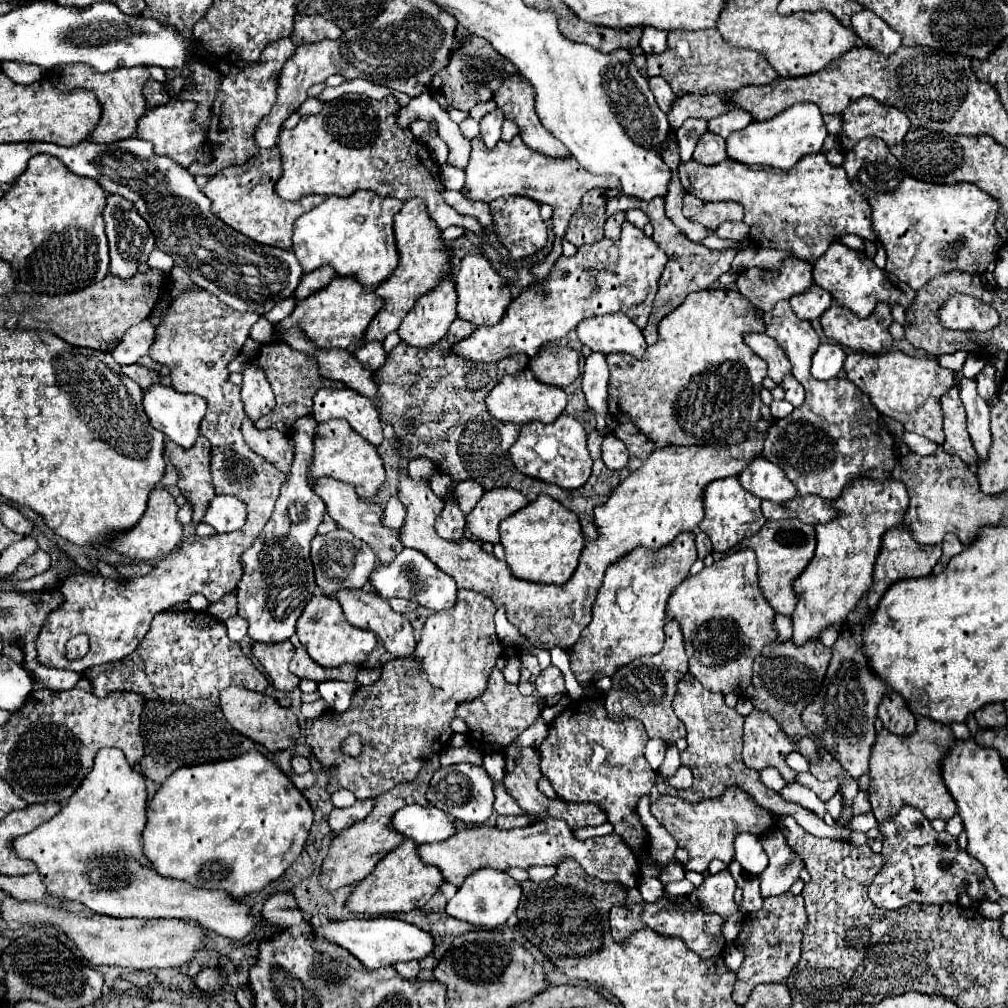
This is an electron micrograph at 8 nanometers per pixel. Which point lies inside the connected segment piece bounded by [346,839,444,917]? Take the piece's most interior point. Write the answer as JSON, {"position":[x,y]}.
{"position":[401,882]}

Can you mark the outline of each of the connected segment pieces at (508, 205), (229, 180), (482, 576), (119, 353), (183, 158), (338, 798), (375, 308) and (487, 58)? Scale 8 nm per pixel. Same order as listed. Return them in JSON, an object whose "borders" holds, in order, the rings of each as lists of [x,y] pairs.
{"borders":[[[[508,195],[508,197],[498,197],[490,203],[492,209],[492,217],[494,217],[494,231],[498,235],[498,239],[502,241],[502,245],[510,251],[512,259],[522,259],[528,257],[536,251],[540,251],[546,241],[546,223],[540,217],[540,203],[532,201],[530,197],[522,197],[522,195]]],[[[262,149],[258,157],[252,157],[246,165],[232,165],[214,175],[206,187],[204,195],[212,201],[212,213],[220,217],[226,225],[240,231],[242,235],[280,249],[292,249],[292,227],[294,221],[304,215],[310,205],[306,201],[282,201],[274,191],[276,181],[282,177],[280,149]]],[[[750,429],[746,441],[728,447],[668,445],[664,449],[656,449],[640,469],[630,473],[612,491],[604,505],[594,509],[598,539],[586,545],[576,573],[564,585],[542,585],[518,579],[510,573],[506,561],[486,553],[474,541],[462,539],[462,543],[454,545],[438,537],[434,523],[442,511],[442,499],[434,495],[428,481],[414,481],[408,473],[402,473],[398,493],[398,499],[404,503],[408,513],[406,523],[400,527],[400,539],[404,547],[422,551],[438,569],[452,575],[458,587],[486,593],[496,607],[506,605],[510,623],[516,625],[528,641],[544,641],[544,647],[548,649],[556,643],[568,651],[576,645],[582,629],[592,619],[592,603],[602,585],[606,567],[618,557],[630,553],[634,547],[642,545],[646,549],[660,549],[672,543],[682,531],[694,531],[704,519],[704,487],[716,479],[740,475],[750,461],[762,455],[764,439],[766,433]]],[[[146,319],[128,329],[126,337],[116,345],[112,355],[120,365],[132,365],[140,357],[148,355],[148,349],[154,343],[154,339],[156,339],[156,329],[152,327],[150,319]]],[[[170,99],[170,103],[154,107],[150,111],[146,111],[146,115],[138,121],[138,137],[152,141],[154,143],[154,151],[158,155],[166,155],[166,157],[174,157],[180,165],[188,167],[190,163],[196,161],[196,149],[206,141],[206,129],[194,121],[192,113],[196,109],[194,101],[176,101]]],[[[339,789],[331,795],[332,803],[337,808],[346,808],[356,802],[356,797],[351,797],[351,792],[347,789]]],[[[336,277],[318,293],[310,295],[304,301],[298,301],[294,313],[280,321],[280,329],[300,327],[322,349],[356,347],[362,343],[362,335],[366,333],[376,313],[382,309],[382,303],[382,297],[378,297],[374,291],[364,291],[362,283],[354,277]]],[[[470,35],[470,43],[462,45],[462,51],[454,53],[448,67],[438,71],[432,79],[432,93],[438,99],[444,99],[446,109],[460,109],[460,111],[470,111],[476,103],[492,99],[494,89],[504,81],[506,75],[516,73],[514,65],[506,61],[498,51],[492,49],[490,43],[486,43],[480,37]]]]}

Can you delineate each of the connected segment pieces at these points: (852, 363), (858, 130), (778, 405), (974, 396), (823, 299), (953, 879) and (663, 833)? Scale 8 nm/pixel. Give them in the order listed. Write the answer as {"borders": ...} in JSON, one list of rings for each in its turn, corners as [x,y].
{"borders":[[[[884,351],[884,353],[850,353],[844,365],[846,377],[862,389],[872,401],[872,405],[886,417],[896,419],[904,425],[906,431],[924,435],[938,445],[944,443],[942,431],[942,407],[940,397],[954,387],[956,373],[952,369],[942,369],[934,359],[910,357],[902,351]]],[[[860,97],[842,113],[840,143],[844,151],[850,151],[864,137],[880,137],[892,147],[898,145],[908,131],[910,119],[900,109],[880,103],[874,97]]],[[[782,399],[782,401],[772,401],[772,403],[770,403],[770,409],[772,409],[772,415],[774,415],[774,419],[788,417],[788,415],[794,411],[792,403],[788,403],[786,399]]],[[[964,377],[964,379],[958,381],[958,385],[960,385],[960,397],[962,397],[966,413],[968,413],[968,433],[972,437],[974,449],[978,453],[978,459],[986,461],[990,445],[992,445],[992,437],[990,437],[990,407],[978,395],[974,379]]],[[[812,285],[806,293],[794,295],[790,299],[790,305],[798,317],[814,321],[814,319],[820,319],[820,315],[826,311],[826,307],[832,305],[832,297],[830,297],[830,293],[822,291],[818,285]]],[[[902,807],[892,821],[878,823],[884,833],[884,869],[870,885],[870,901],[884,909],[896,911],[912,901],[916,903],[958,903],[958,897],[966,893],[974,901],[1000,901],[1000,893],[986,877],[980,861],[974,861],[964,849],[958,847],[956,837],[950,833],[934,831],[930,821],[914,807]]],[[[642,795],[638,801],[638,815],[642,825],[646,827],[650,839],[650,853],[658,863],[668,863],[674,859],[674,851],[676,851],[676,841],[672,839],[672,835],[656,821],[656,817],[650,811],[650,795]]]]}

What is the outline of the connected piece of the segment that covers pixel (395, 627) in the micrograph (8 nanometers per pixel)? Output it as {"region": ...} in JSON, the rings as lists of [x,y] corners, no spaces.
{"region":[[[340,589],[340,591],[334,593],[334,597],[340,601],[340,605],[344,609],[344,615],[346,615],[346,621],[354,627],[374,631],[378,635],[378,639],[384,643],[384,647],[394,657],[412,657],[414,655],[416,641],[414,641],[414,635],[412,635],[412,625],[404,615],[394,613],[386,599],[378,597],[376,593],[368,593],[364,589]]]}

